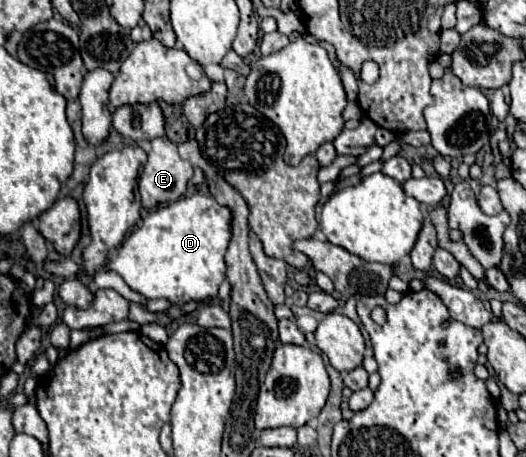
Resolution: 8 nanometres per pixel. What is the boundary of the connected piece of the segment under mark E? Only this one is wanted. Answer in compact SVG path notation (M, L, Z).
M154 139L148 161L140 173L138 187L146 209L180 199L186 193L186 183L192 177L192 165L178 155L174 143Z

